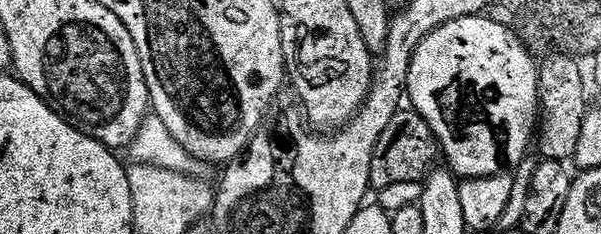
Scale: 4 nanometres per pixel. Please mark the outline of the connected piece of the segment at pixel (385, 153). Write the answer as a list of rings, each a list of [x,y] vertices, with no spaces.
[[[412,108],[402,109],[387,124],[383,136],[379,136],[379,144],[371,160],[369,185],[374,191],[380,192],[383,188],[391,188],[393,184],[424,183],[430,174],[434,173],[438,158],[439,147],[437,138],[431,132],[427,120],[419,116]]]

